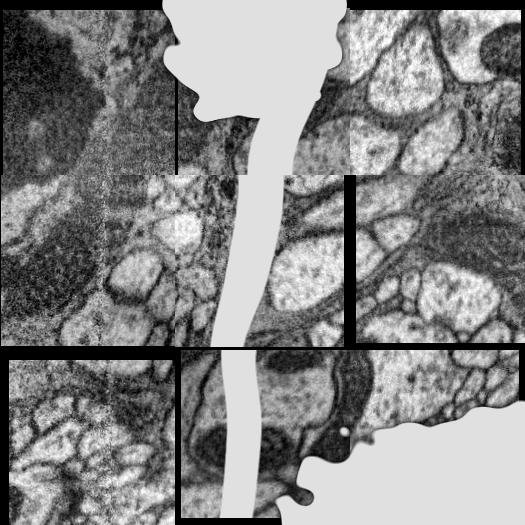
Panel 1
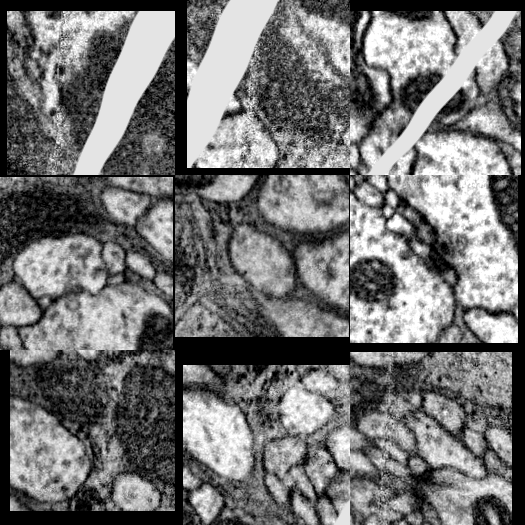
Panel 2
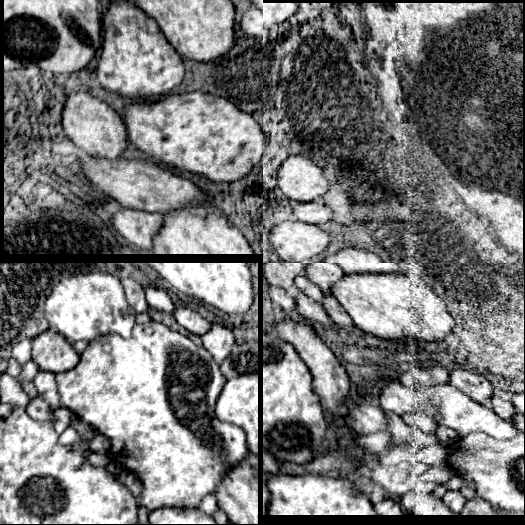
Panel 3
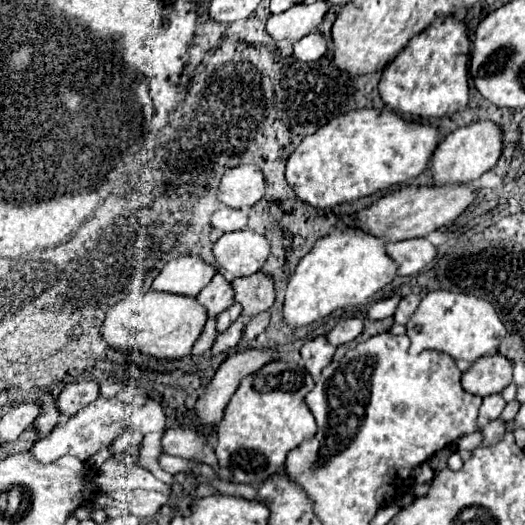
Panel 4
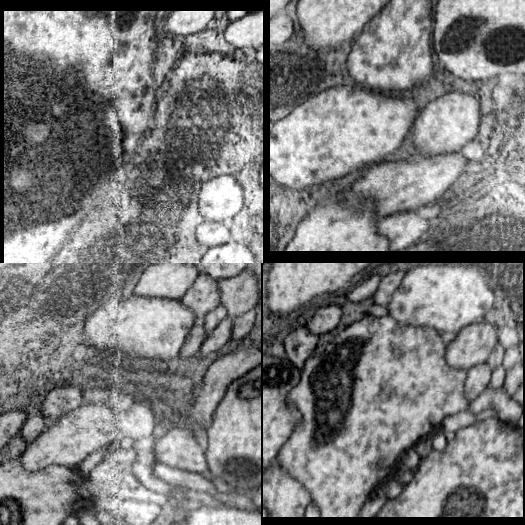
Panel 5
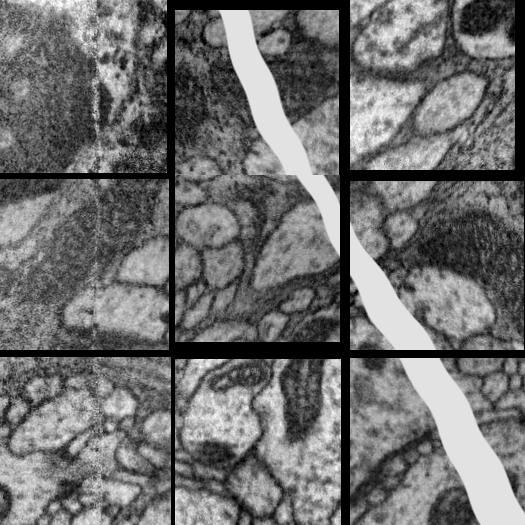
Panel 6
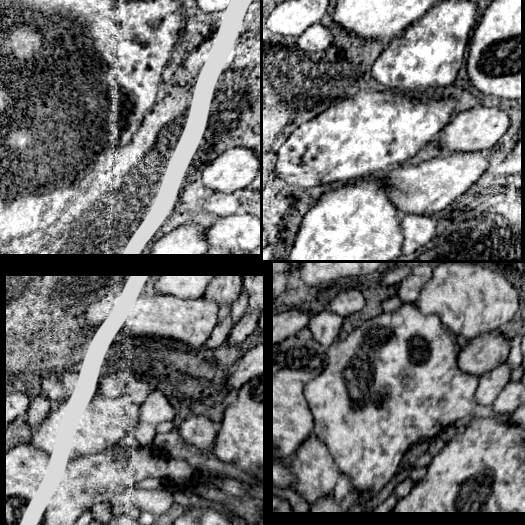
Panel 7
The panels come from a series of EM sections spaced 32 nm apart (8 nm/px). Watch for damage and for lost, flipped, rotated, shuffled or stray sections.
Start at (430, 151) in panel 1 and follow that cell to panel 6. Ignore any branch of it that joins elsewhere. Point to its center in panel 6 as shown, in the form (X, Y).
(450, 104)

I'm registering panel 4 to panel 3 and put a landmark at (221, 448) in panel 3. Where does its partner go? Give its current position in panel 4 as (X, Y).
(308, 473)

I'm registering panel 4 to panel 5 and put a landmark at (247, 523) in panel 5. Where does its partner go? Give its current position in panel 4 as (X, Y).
(250, 516)

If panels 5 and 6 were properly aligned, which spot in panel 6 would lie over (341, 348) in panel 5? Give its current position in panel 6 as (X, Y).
(308, 329)

